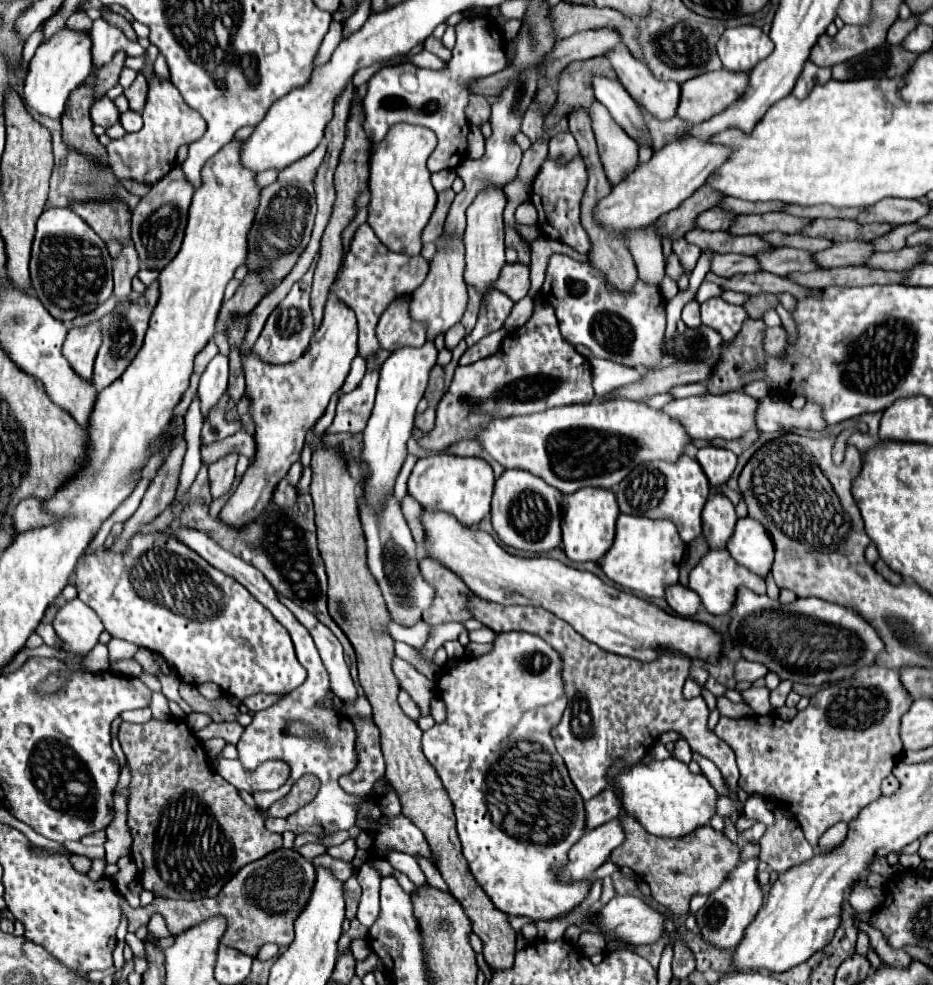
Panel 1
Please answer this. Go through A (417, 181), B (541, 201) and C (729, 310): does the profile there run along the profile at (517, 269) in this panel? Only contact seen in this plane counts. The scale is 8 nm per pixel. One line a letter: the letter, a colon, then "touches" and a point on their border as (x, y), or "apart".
A: apart
B: apart
C: apart

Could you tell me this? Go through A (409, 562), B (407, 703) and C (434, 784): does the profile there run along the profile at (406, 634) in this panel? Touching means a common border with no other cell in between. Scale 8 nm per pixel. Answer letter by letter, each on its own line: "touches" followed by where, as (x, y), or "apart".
A: touches (405, 627)
B: apart
C: touches (389, 631)

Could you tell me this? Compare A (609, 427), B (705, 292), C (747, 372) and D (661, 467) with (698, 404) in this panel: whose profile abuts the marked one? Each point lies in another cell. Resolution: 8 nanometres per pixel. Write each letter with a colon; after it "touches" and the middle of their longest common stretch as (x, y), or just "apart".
A: touches (678, 421)
B: apart
C: touches (726, 392)
D: apart

